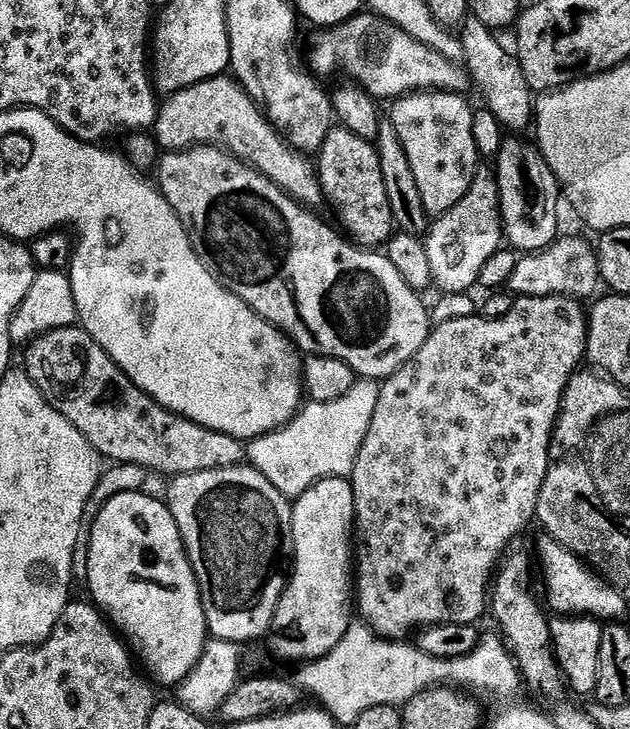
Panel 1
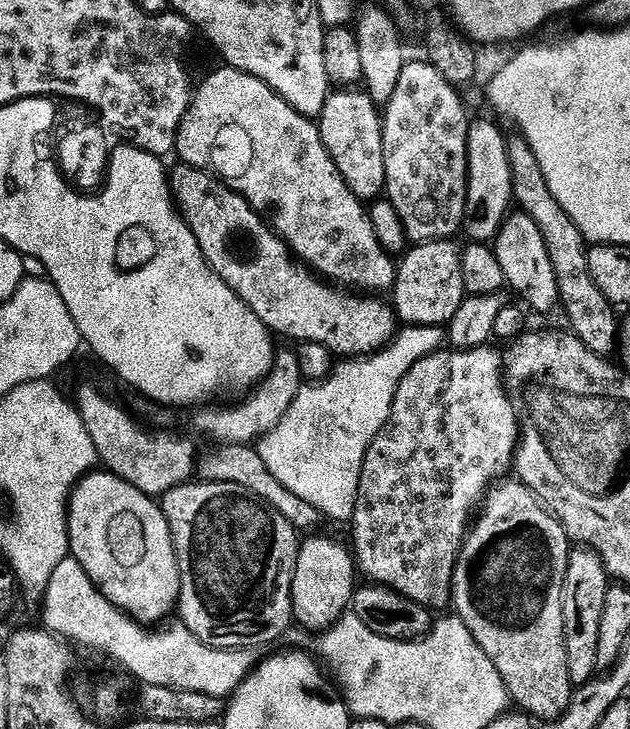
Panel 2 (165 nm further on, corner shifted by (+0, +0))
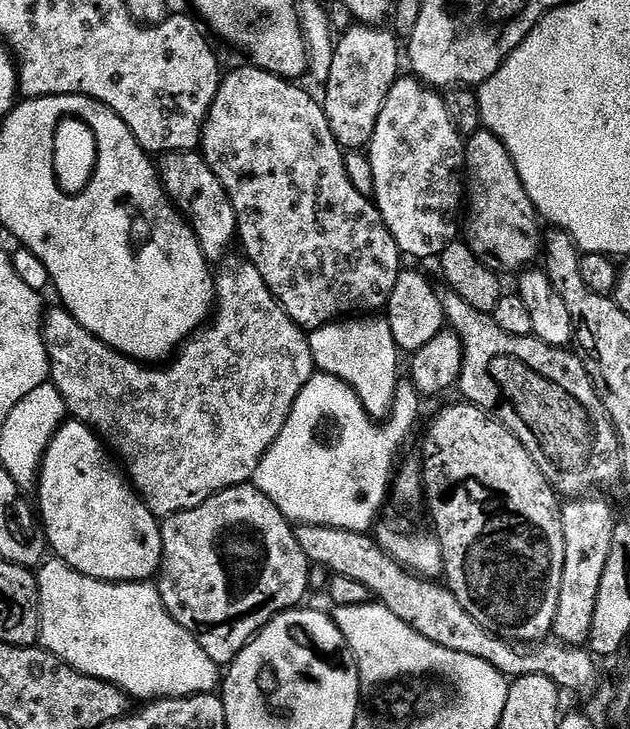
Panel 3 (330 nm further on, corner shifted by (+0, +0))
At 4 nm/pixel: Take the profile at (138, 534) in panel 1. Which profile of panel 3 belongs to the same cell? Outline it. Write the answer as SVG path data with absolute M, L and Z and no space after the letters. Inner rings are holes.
M72 418L61 424L60 429L54 434L50 446L46 450L44 460L40 464L40 478L38 481L38 493L40 492L40 520L44 523L43 535L46 537L46 544L52 548L57 557L69 564L74 570L86 574L95 580L111 580L113 582L148 582L160 571L160 562L164 559L164 547L162 546L162 534L160 533L161 521L148 509L143 500L140 499L135 488L126 479L125 473L114 463L109 449L103 440L92 431L91 428L82 423L81 420Z

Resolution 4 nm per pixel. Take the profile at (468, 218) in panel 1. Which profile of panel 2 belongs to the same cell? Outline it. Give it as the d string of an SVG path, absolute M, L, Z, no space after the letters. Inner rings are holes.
M434 240L423 246L412 246L403 253L396 270L394 311L405 325L447 325L466 298L462 280L461 247L447 240Z

